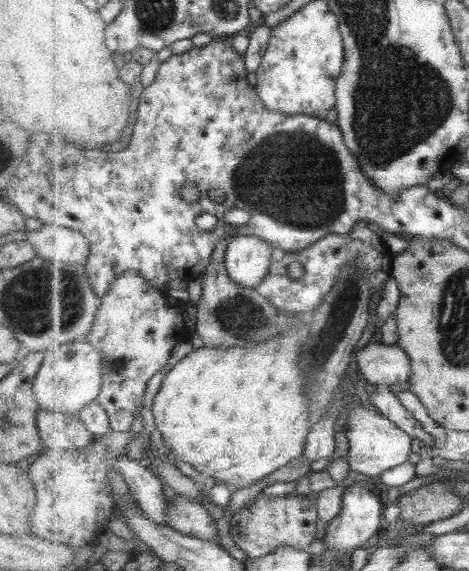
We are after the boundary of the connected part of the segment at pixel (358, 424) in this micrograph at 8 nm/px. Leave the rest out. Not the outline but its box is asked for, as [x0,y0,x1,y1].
[346,404,413,480]

